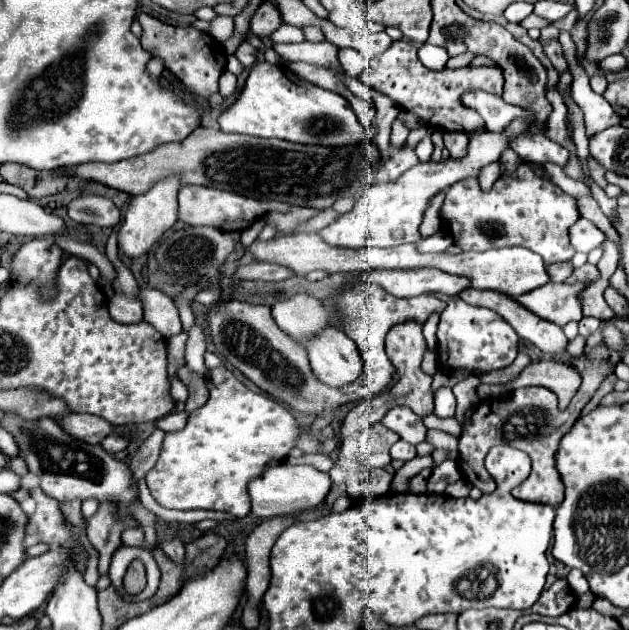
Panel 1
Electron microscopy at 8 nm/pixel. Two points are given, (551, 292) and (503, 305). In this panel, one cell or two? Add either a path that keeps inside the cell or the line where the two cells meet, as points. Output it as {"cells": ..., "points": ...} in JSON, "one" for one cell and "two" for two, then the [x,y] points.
{"cells":"two","points":[[513,298],[538,317],[563,327]]}

